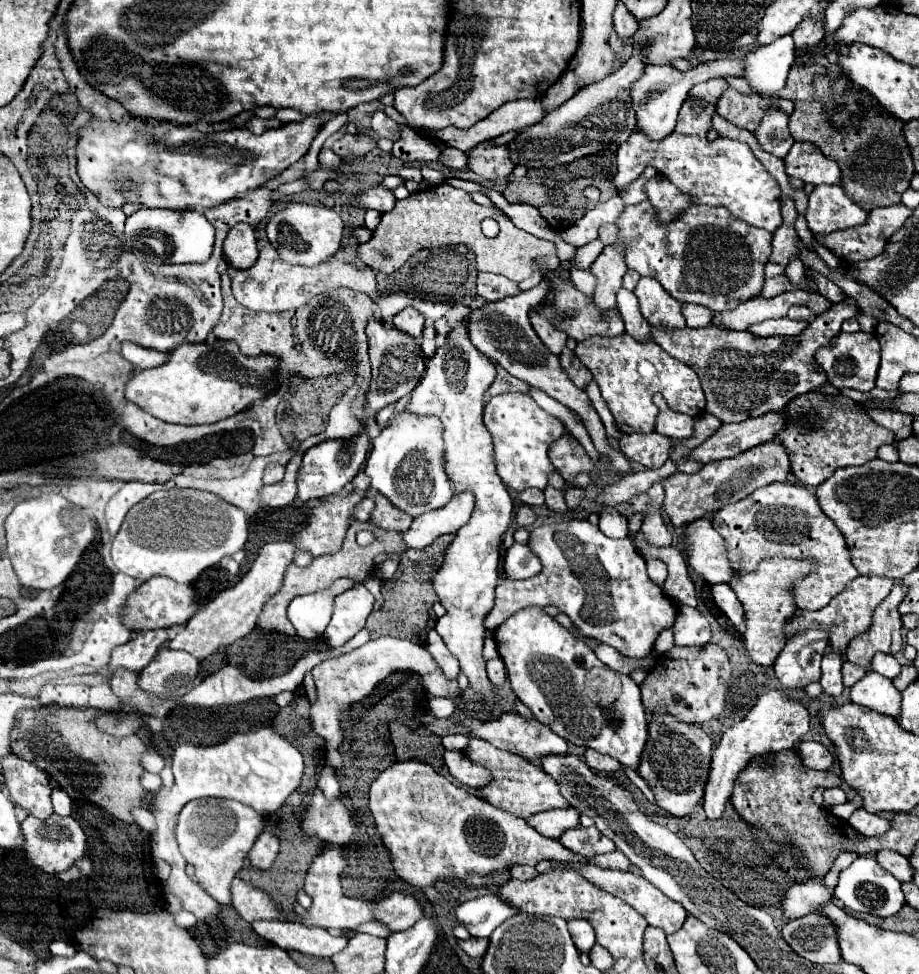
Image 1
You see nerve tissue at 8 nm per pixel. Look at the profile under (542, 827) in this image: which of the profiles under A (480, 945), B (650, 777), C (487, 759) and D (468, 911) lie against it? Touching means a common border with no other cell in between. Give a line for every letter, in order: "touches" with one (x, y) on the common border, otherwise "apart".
A: apart
B: apart
C: touches (548, 810)
D: apart

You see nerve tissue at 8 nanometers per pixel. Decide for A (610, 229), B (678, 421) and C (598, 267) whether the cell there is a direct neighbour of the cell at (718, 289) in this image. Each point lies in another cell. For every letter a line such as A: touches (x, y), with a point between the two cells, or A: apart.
A: touches (617, 233)
B: apart
C: touches (623, 255)

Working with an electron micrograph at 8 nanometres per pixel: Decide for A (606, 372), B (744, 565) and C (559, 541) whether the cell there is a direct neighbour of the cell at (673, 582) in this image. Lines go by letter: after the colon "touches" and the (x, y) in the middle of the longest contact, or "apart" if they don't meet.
A: apart
B: apart
C: touches (636, 548)

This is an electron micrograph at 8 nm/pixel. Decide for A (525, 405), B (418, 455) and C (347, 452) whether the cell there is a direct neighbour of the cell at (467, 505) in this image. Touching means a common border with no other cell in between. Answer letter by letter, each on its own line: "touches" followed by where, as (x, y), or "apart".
A: apart
B: touches (436, 508)
C: apart

